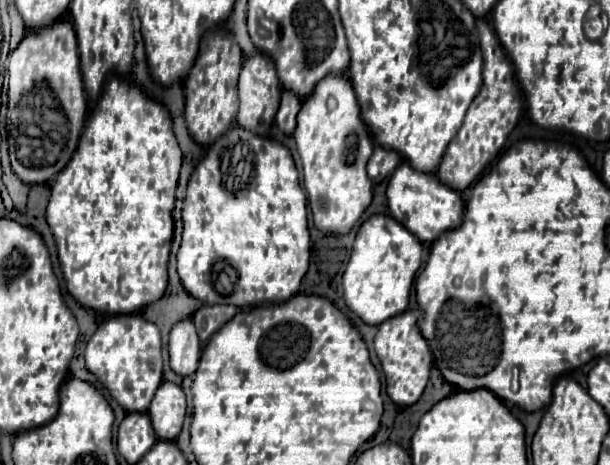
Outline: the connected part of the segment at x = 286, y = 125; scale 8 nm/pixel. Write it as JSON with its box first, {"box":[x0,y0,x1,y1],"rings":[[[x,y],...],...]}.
{"box":[276,92,302,136],"rings":[[[282,92],[282,104],[280,104],[278,114],[276,114],[276,124],[288,136],[296,128],[296,116],[300,112],[300,106],[302,104],[298,104],[298,100],[294,100],[294,96],[290,96],[290,92]]]}

